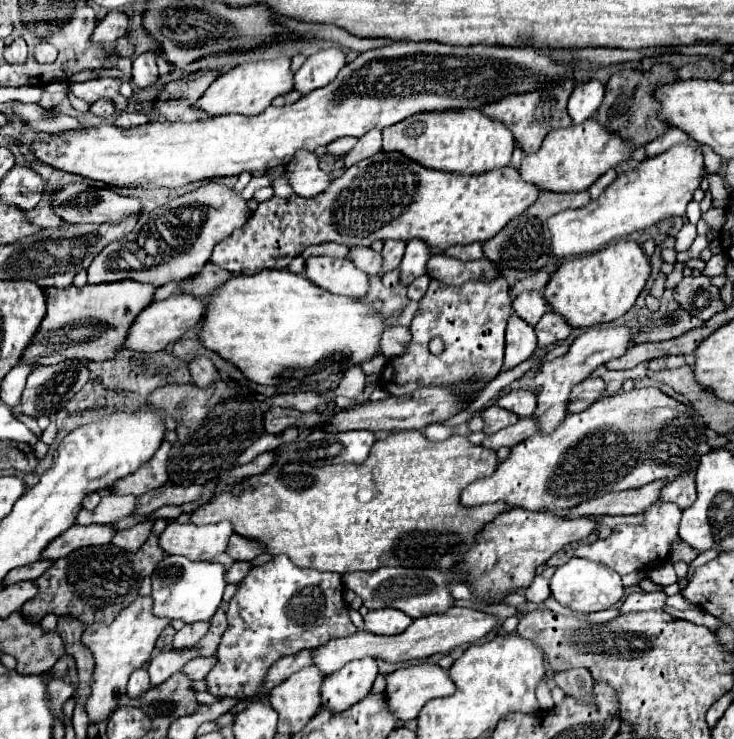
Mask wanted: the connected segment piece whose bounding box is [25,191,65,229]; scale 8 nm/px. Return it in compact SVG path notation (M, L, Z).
M45 191L41 203L33 211L25 211L25 217L29 217L29 221L33 225L37 225L39 229L45 229L45 227L63 227L65 225L65 221L61 221L51 211L51 197L53 197L53 191Z

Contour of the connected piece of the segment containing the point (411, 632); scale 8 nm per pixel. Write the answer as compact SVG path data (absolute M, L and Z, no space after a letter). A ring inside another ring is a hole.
M451 607L449 611L441 615L427 615L421 619L415 619L409 629L403 635L393 635L393 637L381 637L373 635L367 631L357 631L349 637L341 639L331 639L319 647L313 649L313 665L323 673L331 675L339 671L343 665L355 659L381 659L387 663L403 663L403 661L413 661L413 659L427 659L435 653L447 653L453 647L465 645L465 643L475 643L481 637L485 637L493 627L497 627L501 621L497 617L491 617L483 611L475 609L465 609L465 607Z

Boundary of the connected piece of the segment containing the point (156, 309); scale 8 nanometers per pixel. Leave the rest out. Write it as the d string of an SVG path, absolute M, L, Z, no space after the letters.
M175 293L165 301L151 303L135 317L135 321L125 337L123 347L131 349L131 351L141 351L141 353L163 351L167 345L179 341L189 329L197 327L203 319L203 313L205 313L205 301L195 299L193 295L185 295L185 293Z

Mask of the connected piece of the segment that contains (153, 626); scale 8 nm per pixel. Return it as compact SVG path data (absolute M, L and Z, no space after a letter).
M139 597L129 607L125 607L109 627L103 623L93 623L85 627L85 635L81 641L85 643L85 647L89 647L95 661L89 703L85 703L89 723L99 723L113 713L119 699L125 695L129 675L151 659L155 641L169 623L169 619L157 619L153 615L151 597Z

